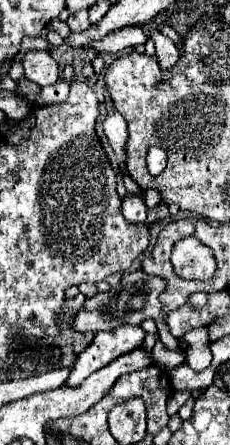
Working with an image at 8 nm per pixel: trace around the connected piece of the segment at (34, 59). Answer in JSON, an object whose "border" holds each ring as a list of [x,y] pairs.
{"border":[[[46,50],[28,52],[22,58],[22,64],[24,64],[26,78],[30,82],[36,82],[38,86],[50,86],[60,80],[60,68]]]}

